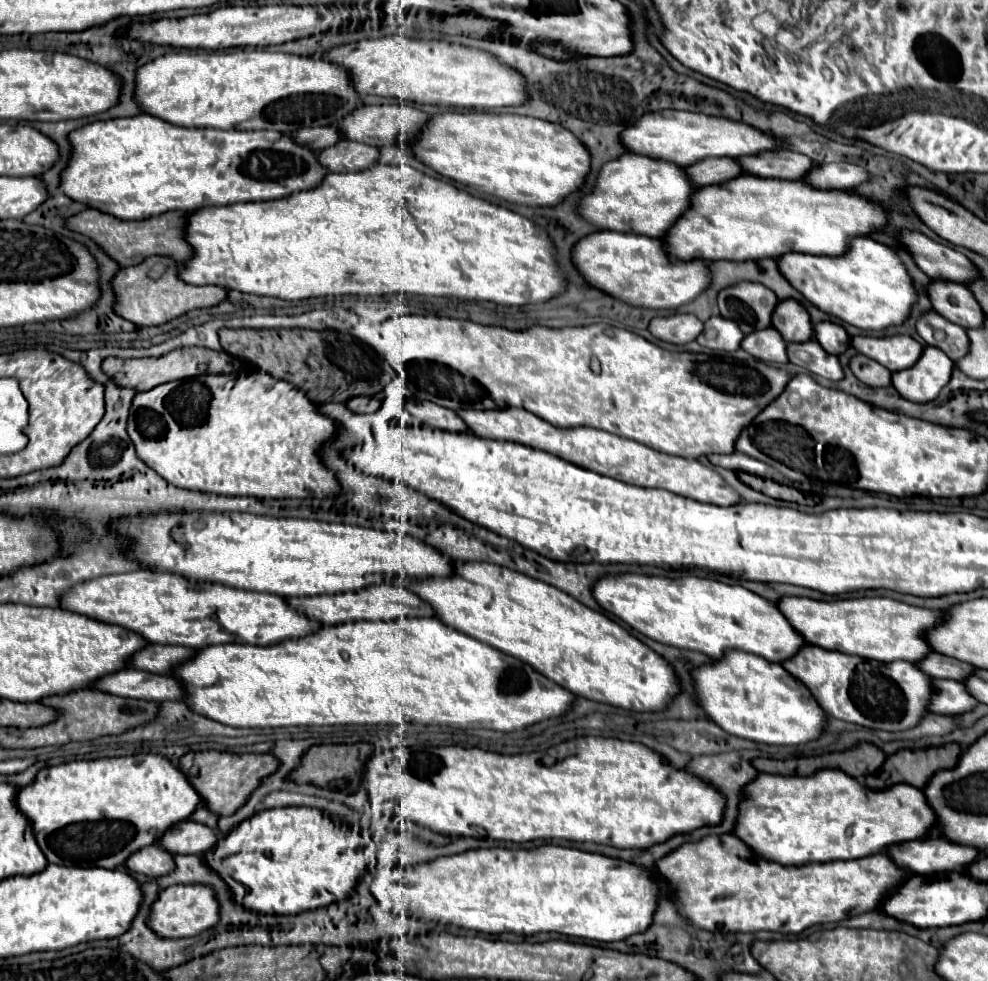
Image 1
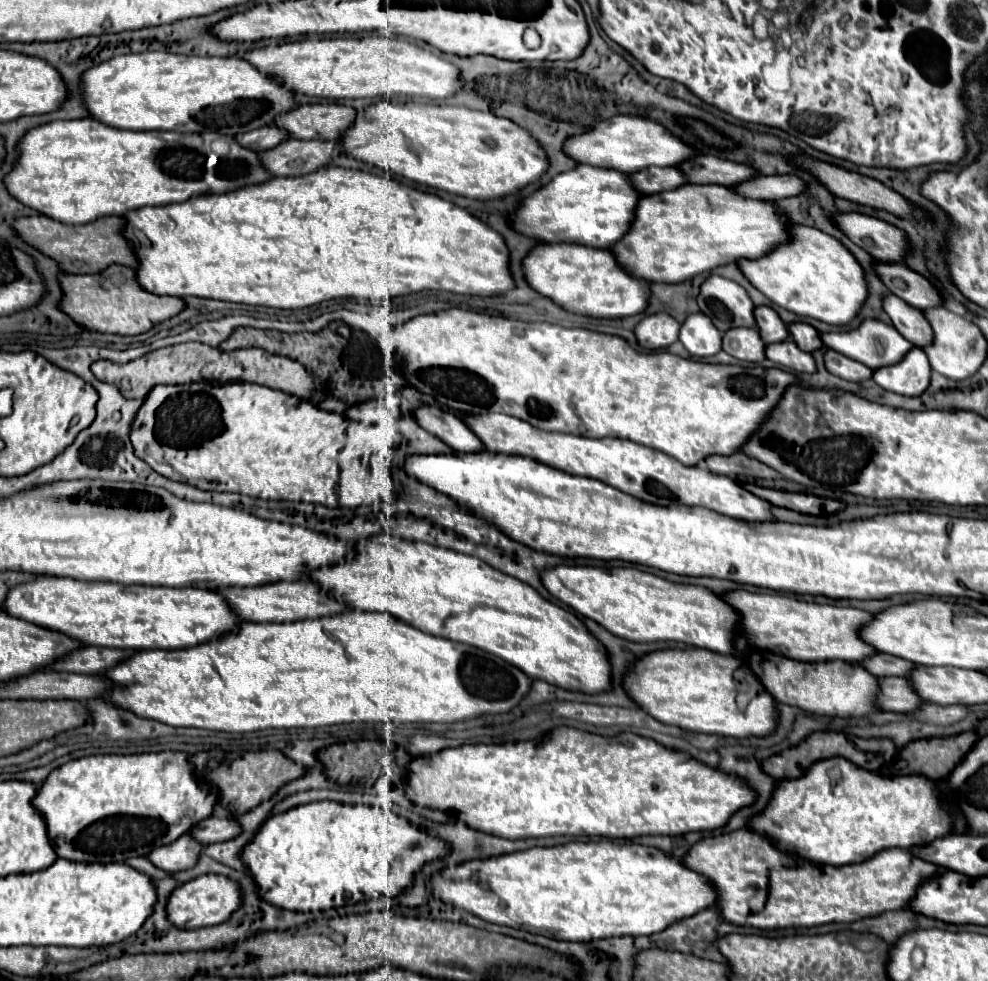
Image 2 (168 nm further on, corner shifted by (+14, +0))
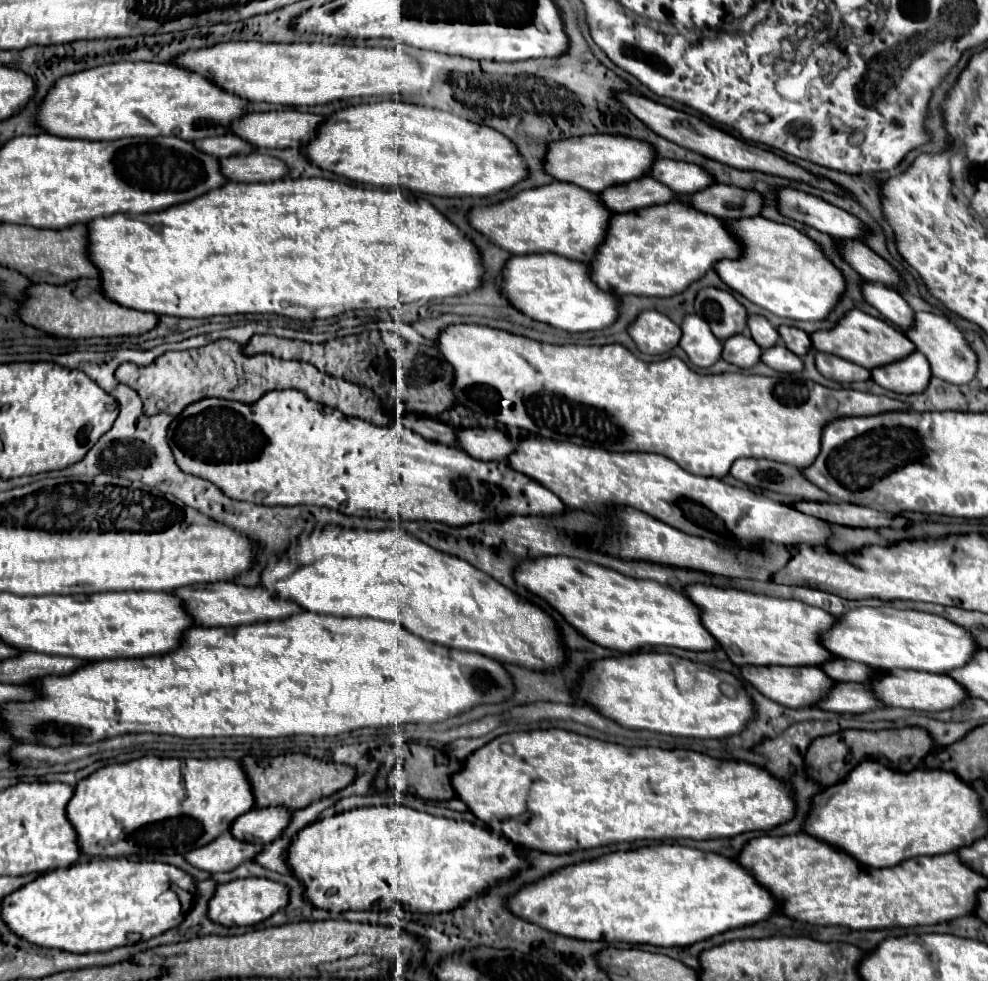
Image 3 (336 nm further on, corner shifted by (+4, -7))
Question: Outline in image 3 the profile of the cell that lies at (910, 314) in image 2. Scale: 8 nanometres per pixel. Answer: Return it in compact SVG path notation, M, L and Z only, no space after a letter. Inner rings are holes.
M862 280L862 296L864 300L874 306L886 320L902 326L902 330L908 330L912 324L912 308L906 304L906 300L890 286L880 284L880 282L870 282Z

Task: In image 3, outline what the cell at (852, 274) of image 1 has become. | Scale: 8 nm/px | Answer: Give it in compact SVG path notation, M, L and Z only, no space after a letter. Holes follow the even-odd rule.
M762 216L728 220L728 232L742 246L738 260L720 260L714 266L714 272L728 288L780 318L824 320L836 306L838 296L844 292L844 278L808 236Z

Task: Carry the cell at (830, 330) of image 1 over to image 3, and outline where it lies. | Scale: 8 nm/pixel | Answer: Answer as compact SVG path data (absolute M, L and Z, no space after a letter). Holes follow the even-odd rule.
M780 326L778 328L778 334L784 342L784 346L794 352L796 356L804 356L810 348L812 348L812 342L810 342L810 336L800 330L800 328L790 328L790 326Z

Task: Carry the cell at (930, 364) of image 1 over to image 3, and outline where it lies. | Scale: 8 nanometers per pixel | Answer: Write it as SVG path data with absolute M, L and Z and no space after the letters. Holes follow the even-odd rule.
M912 352L904 360L896 360L872 370L872 380L876 384L898 394L924 392L930 376L928 360L924 360L924 354L920 352Z

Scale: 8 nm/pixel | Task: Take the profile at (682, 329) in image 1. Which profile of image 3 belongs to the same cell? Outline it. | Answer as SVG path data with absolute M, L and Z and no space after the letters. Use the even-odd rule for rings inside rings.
M644 310L628 326L628 336L644 354L664 354L678 346L680 326L656 310Z

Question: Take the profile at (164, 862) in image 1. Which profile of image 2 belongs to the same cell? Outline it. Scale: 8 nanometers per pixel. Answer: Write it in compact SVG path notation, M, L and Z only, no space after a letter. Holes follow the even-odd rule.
M182 835L180 839L176 839L170 845L152 849L148 859L154 867L168 871L168 873L176 873L176 871L194 867L194 861L200 857L202 849L204 847L200 843L196 843L190 835Z

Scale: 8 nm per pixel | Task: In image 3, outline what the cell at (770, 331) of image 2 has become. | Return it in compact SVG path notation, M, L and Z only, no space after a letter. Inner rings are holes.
M750 314L748 316L748 332L752 336L752 340L760 346L760 348L770 348L778 342L780 334L778 330L764 318L758 314Z

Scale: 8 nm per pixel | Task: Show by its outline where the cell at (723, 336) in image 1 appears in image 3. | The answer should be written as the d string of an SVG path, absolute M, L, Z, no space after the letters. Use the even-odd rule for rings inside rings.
M686 314L680 328L682 338L678 346L688 354L694 366L706 368L712 366L716 360L720 360L722 342L716 340L716 336L712 336L706 320L702 320L696 314Z

